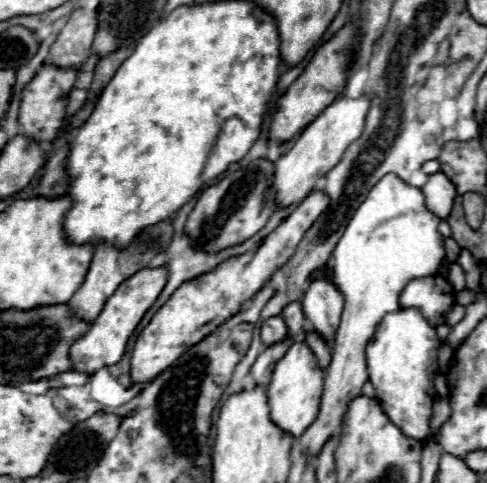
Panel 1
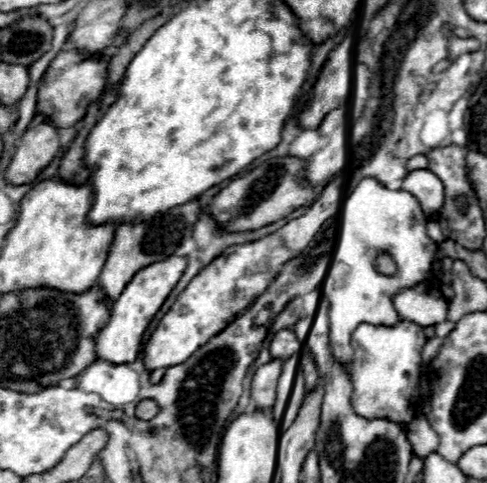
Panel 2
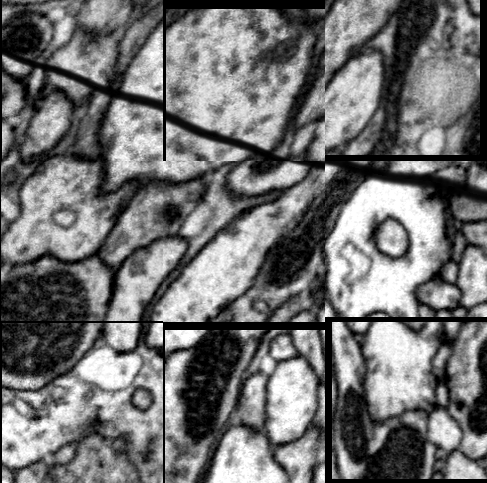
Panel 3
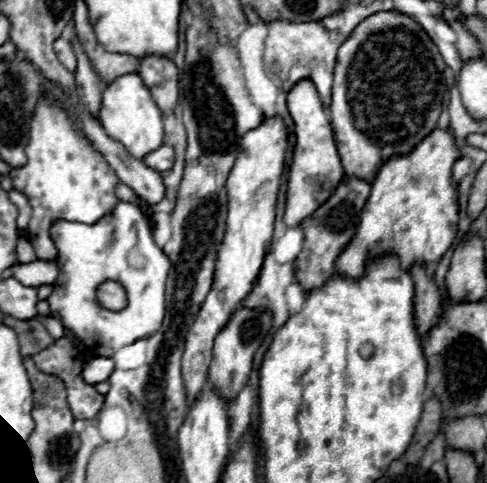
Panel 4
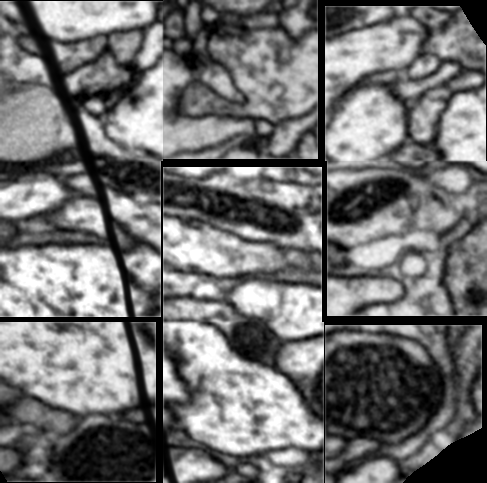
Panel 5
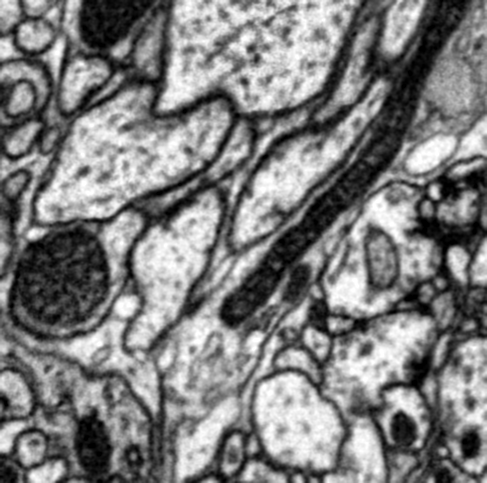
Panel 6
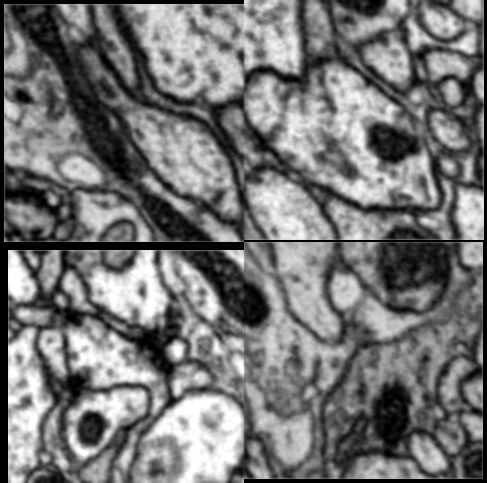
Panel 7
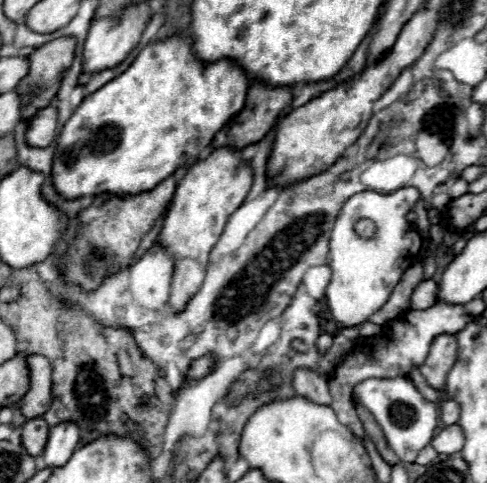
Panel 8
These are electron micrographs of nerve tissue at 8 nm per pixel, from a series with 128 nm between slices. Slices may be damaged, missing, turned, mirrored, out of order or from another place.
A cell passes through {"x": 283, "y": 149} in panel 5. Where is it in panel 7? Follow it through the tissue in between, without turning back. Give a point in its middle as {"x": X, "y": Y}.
{"x": 173, "y": 352}

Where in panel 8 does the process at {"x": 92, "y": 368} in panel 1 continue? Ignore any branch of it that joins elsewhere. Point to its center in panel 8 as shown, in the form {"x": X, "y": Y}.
{"x": 204, "y": 200}

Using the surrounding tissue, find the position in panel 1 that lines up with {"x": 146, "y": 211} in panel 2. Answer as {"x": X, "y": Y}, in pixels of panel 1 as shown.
{"x": 139, "y": 210}

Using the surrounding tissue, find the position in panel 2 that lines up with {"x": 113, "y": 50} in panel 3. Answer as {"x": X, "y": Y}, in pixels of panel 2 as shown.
{"x": 122, "y": 41}

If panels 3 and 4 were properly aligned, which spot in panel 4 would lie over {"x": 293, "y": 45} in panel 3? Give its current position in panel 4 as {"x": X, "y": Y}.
{"x": 295, "y": 452}

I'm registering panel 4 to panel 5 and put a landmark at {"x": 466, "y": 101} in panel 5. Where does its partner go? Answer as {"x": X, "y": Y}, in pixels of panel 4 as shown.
{"x": 101, "y": 11}

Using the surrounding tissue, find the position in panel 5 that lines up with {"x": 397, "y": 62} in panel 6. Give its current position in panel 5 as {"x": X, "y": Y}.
{"x": 24, "y": 180}

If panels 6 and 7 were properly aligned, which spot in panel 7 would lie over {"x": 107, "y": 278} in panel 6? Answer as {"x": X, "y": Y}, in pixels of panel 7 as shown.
{"x": 374, "y": 273}

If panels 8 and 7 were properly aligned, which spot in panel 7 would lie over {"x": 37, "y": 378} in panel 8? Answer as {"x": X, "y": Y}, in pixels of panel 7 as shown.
{"x": 444, "y": 373}

